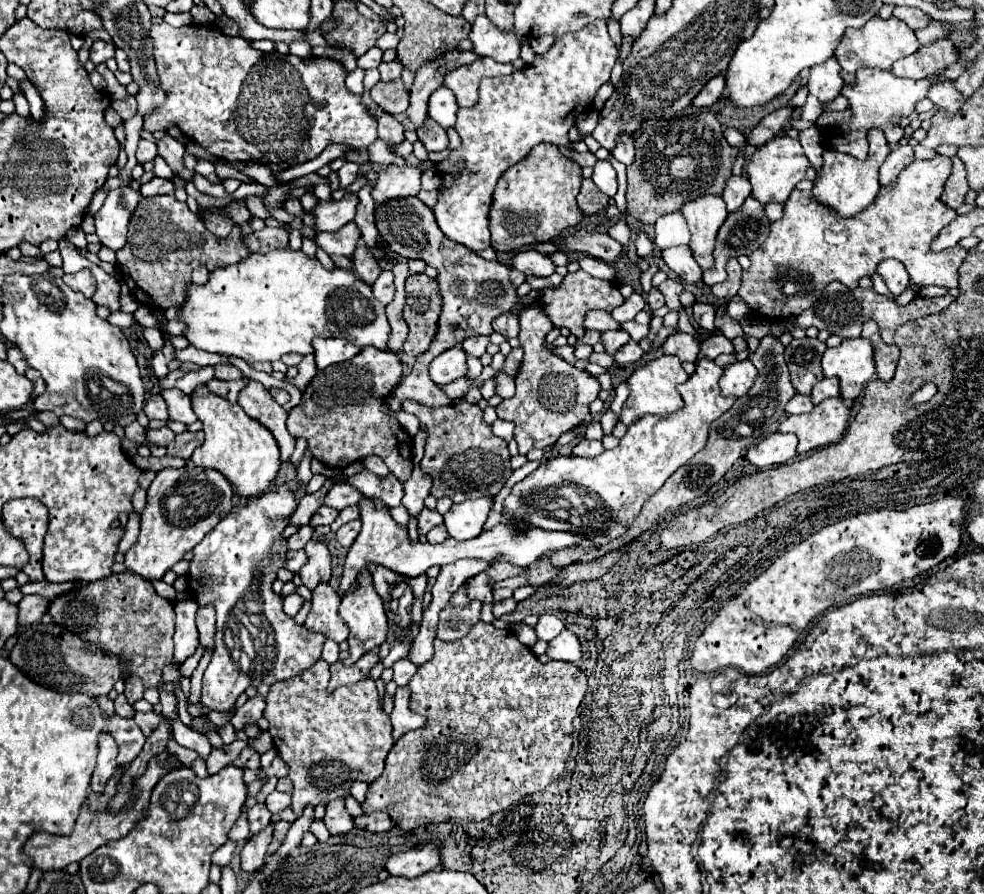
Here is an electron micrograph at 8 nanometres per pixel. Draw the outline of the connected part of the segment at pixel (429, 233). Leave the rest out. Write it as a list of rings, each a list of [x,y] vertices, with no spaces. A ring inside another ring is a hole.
[[[400,197],[384,201],[376,205],[374,217],[380,237],[390,245],[396,255],[406,259],[422,259],[426,265],[432,265],[438,271],[436,281],[442,295],[442,311],[438,317],[438,331],[434,335],[434,341],[428,351],[416,359],[410,375],[404,377],[402,383],[390,393],[388,409],[402,411],[402,403],[408,399],[426,407],[450,405],[452,399],[428,377],[428,365],[434,357],[462,343],[468,337],[490,335],[492,321],[498,315],[516,311],[520,307],[520,297],[510,281],[510,267],[498,261],[486,261],[468,247],[452,243],[440,231],[440,227],[436,227],[436,219],[432,219],[432,209],[426,207],[418,197]]]

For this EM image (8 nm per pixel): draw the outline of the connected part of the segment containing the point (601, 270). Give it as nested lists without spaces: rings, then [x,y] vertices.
[[[582,257],[582,259],[578,259],[578,263],[580,263],[580,267],[584,269],[584,271],[588,271],[590,275],[594,275],[594,277],[598,277],[598,279],[606,279],[606,281],[612,281],[612,277],[616,275],[614,273],[614,269],[608,265],[608,263],[604,263],[604,261],[600,261],[600,259],[594,259],[594,257]]]

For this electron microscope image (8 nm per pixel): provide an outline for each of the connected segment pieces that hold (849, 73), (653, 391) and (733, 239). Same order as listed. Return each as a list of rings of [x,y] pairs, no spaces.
[[[878,15],[872,17],[864,27],[860,29],[846,29],[844,37],[840,41],[840,47],[836,47],[836,59],[842,65],[842,79],[846,83],[852,83],[856,69],[858,67],[880,67],[880,69],[890,69],[894,61],[908,57],[912,53],[916,53],[920,47],[916,35],[906,27],[906,23],[902,23],[896,17],[890,19],[880,19]]]
[[[662,355],[660,359],[654,359],[650,363],[646,363],[644,367],[638,367],[632,377],[628,379],[630,385],[630,397],[624,403],[624,409],[620,413],[620,421],[624,425],[632,425],[634,421],[642,419],[644,415],[660,415],[660,417],[668,417],[674,411],[684,407],[684,401],[678,393],[678,385],[684,383],[688,379],[688,373],[682,369],[680,359],[672,357],[672,355]]]
[[[748,197],[748,199],[744,201],[744,205],[742,205],[738,211],[730,213],[730,215],[726,217],[724,225],[720,227],[718,237],[716,237],[716,245],[714,245],[714,267],[712,267],[710,271],[704,271],[702,281],[704,281],[706,285],[716,285],[716,283],[720,283],[720,281],[726,277],[726,269],[724,269],[724,267],[726,267],[726,261],[728,261],[730,257],[750,255],[752,251],[756,251],[756,249],[764,243],[764,239],[768,237],[768,227],[770,227],[770,221],[768,221],[766,215],[764,215],[764,205],[762,205],[760,201]]]

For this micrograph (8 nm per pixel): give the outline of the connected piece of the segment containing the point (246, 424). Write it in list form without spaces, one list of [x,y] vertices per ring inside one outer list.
[[[198,385],[190,399],[194,413],[204,423],[202,431],[206,433],[204,443],[192,453],[190,461],[198,467],[212,467],[220,471],[242,497],[270,491],[280,467],[280,451],[274,435],[260,421],[246,415],[238,403],[232,405],[228,399],[210,393],[206,385]]]

